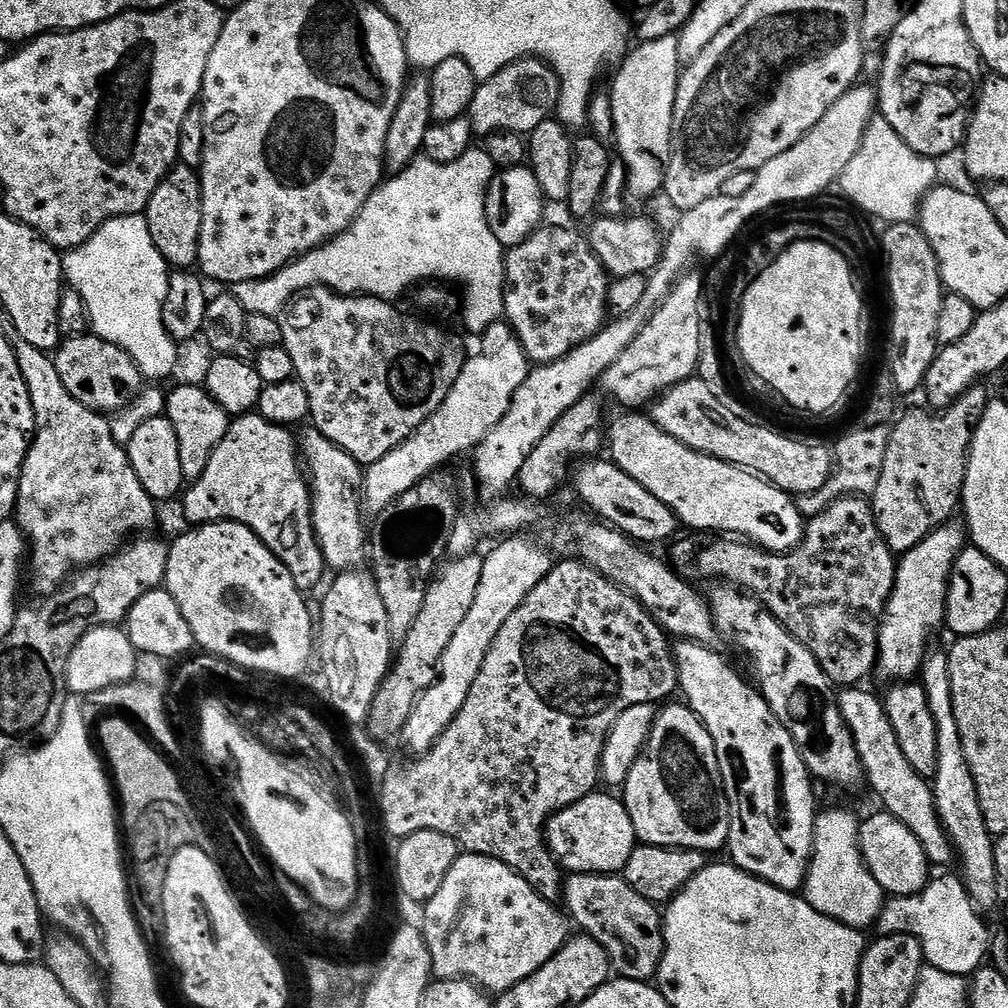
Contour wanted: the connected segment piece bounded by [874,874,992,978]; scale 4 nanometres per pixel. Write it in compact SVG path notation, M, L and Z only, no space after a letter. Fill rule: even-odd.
M946 874L938 879L936 877L931 879L927 887L916 895L889 897L876 920L874 932L876 932L877 937L916 937L923 948L925 963L929 967L942 970L943 973L966 978L983 967L990 954L992 932L988 930L981 916L983 915L977 910L967 890L965 890L963 879L956 874L953 874L953 876Z

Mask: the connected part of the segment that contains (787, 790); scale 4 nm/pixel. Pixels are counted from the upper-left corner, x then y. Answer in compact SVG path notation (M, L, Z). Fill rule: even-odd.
M681 639L674 648L676 679L679 691L684 691L683 699L694 715L710 730L718 754L718 766L724 779L724 793L728 805L732 807L730 834L726 845L731 863L765 880L783 892L799 893L808 876L808 863L812 860L814 826L818 815L816 792L812 789L814 777L809 772L802 754L790 734L774 718L770 706L751 683L747 684L722 657L715 647L696 644L692 640Z

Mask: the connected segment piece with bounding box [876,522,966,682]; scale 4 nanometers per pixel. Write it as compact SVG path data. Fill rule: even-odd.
M949 522L935 528L909 552L899 557L896 581L884 608L878 634L876 668L878 676L887 682L908 682L919 677L924 658L930 651L932 628L945 623L944 611L948 601L948 580L958 554L966 547L966 528L963 523Z

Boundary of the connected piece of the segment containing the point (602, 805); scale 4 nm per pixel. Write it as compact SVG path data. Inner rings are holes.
M603 791L592 792L586 798L571 804L569 808L563 808L548 822L548 849L565 873L623 873L626 862L630 862L630 854L638 847L634 822L630 822L630 814L623 799L619 795Z

